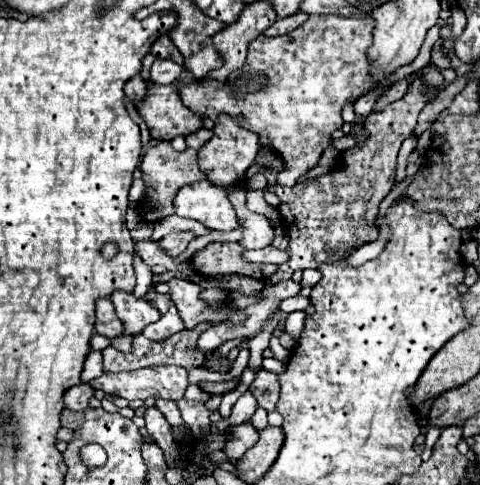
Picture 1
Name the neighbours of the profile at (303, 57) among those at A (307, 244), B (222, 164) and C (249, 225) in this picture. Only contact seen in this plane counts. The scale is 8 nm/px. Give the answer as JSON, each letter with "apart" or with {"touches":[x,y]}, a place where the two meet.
{"A":{"touches":[287,185]},"B":{"touches":[240,125]},"C":"apart"}

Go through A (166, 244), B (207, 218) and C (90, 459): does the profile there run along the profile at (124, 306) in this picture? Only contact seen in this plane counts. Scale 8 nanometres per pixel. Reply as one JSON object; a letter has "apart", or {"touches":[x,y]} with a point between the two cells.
{"A":"apart","B":"apart","C":"apart"}

